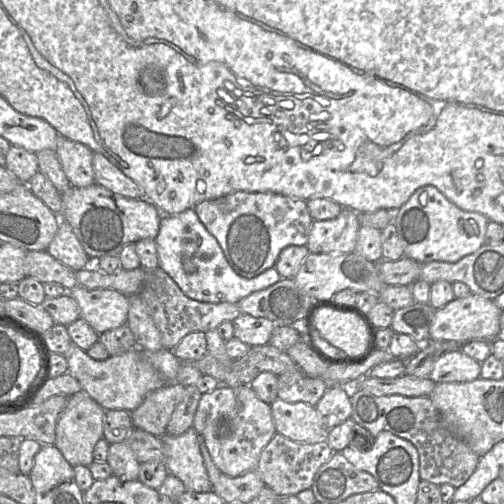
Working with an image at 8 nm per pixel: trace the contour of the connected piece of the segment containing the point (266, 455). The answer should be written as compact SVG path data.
M277 433L262 450L256 470L264 484L281 497L297 495L312 487L317 470L330 460L334 450L327 441L299 443Z

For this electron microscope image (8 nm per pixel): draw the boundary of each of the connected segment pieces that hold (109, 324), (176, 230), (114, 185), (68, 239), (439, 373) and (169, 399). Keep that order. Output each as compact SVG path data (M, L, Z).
M80 285L69 293L78 303L80 318L99 335L127 323L129 296L113 289L87 289Z
M194 208L174 215L163 215L155 239L158 267L164 270L189 298L208 303L238 303L253 292L265 289L281 279L275 266L254 278L238 275L229 265L215 237L206 229Z
M93 153L95 183L126 198L144 198L140 186L102 153Z
M61 219L57 233L46 251L73 271L94 264L86 254L71 226Z
M458 348L444 353L437 359L429 378L435 383L465 383L476 380L480 375L481 363Z
M179 383L167 384L151 391L143 403L130 412L134 428L156 437L166 433L166 427L178 403L185 396L186 387Z

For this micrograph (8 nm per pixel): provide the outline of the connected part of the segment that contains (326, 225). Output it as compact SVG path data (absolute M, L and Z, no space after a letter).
M342 208L336 218L313 220L306 246L311 253L350 253L355 250L359 229L359 214Z

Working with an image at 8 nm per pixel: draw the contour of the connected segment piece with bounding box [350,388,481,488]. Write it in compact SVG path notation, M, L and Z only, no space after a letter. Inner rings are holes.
M352 388L350 394L352 405L351 418L364 427L375 438L380 432L388 431L400 438L410 441L417 449L420 462L420 479L435 485L450 484L454 488L463 485L475 471L480 456L474 453L461 439L453 435L443 424L441 417L429 397L406 397L402 395L375 395L361 388Z

